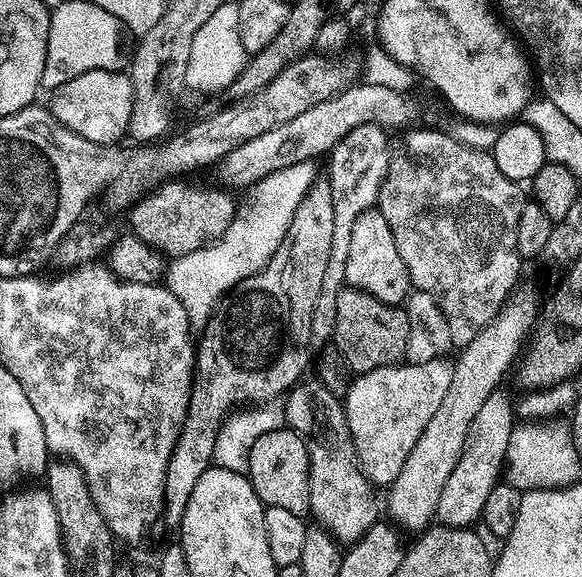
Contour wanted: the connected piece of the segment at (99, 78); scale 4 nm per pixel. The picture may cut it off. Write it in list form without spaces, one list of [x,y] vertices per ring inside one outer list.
[[[90,70],[50,95],[49,109],[51,117],[59,123],[77,132],[77,136],[85,136],[85,140],[93,140],[102,146],[122,143],[128,133],[130,112],[133,109],[133,84],[128,75],[119,70]]]

